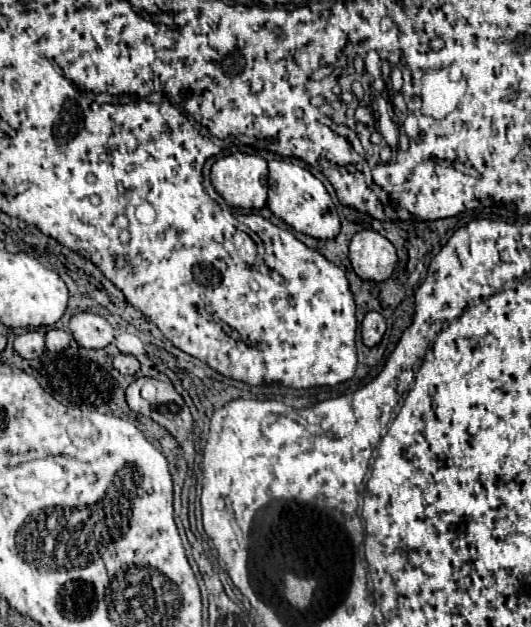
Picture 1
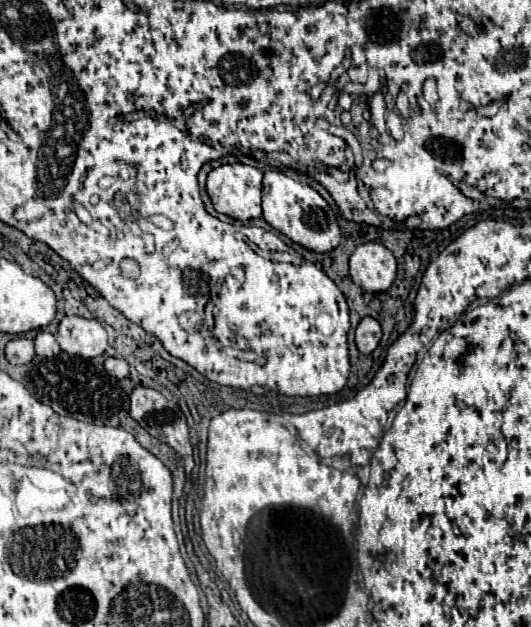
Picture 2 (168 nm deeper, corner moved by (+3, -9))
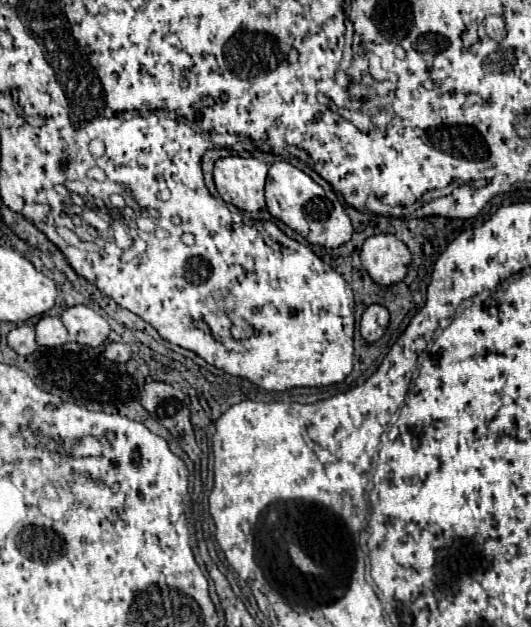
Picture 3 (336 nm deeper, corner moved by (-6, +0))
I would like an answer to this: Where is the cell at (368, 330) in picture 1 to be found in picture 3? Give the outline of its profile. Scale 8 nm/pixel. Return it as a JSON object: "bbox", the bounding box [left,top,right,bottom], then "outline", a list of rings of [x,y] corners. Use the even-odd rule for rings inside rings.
{"bbox":[360,304,388,342],"outline":[[[372,304],[364,310],[360,320],[360,334],[366,342],[376,342],[382,338],[388,326],[388,310],[380,304]]]}

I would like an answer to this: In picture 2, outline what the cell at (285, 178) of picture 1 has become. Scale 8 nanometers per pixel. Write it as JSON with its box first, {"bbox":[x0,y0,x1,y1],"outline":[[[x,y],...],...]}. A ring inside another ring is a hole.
{"bbox":[263,169,341,253],"outline":[[[278,169],[268,170],[263,177],[263,219],[293,243],[317,253],[335,249],[341,239],[337,217],[329,203],[313,187],[291,179]]]}

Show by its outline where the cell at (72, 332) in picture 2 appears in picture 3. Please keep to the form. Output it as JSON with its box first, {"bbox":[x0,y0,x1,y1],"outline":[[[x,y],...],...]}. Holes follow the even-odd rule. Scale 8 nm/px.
{"bbox":[62,306,108,346],"outline":[[[70,306],[62,312],[70,340],[84,346],[100,346],[108,338],[108,322],[88,306]]]}

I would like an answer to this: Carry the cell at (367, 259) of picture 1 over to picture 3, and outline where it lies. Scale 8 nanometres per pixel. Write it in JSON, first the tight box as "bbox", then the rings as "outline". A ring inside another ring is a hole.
{"bbox":[360,234,410,286],"outline":[[[378,234],[364,242],[360,260],[376,284],[390,286],[404,280],[410,264],[410,250],[394,234]]]}

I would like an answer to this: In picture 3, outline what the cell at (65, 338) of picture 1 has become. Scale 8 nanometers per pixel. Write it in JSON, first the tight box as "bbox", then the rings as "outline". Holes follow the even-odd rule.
{"bbox":[34,316,68,346],"outline":[[[42,316],[34,330],[40,346],[62,346],[68,342],[68,330],[56,316]]]}

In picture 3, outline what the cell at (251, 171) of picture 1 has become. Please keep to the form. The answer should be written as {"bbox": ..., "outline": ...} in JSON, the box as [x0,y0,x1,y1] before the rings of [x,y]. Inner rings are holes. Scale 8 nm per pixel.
{"bbox":[214,156,268,212],"outline":[[[228,156],[214,164],[216,190],[224,202],[234,204],[240,210],[256,212],[266,206],[264,182],[268,166],[256,158]]]}

